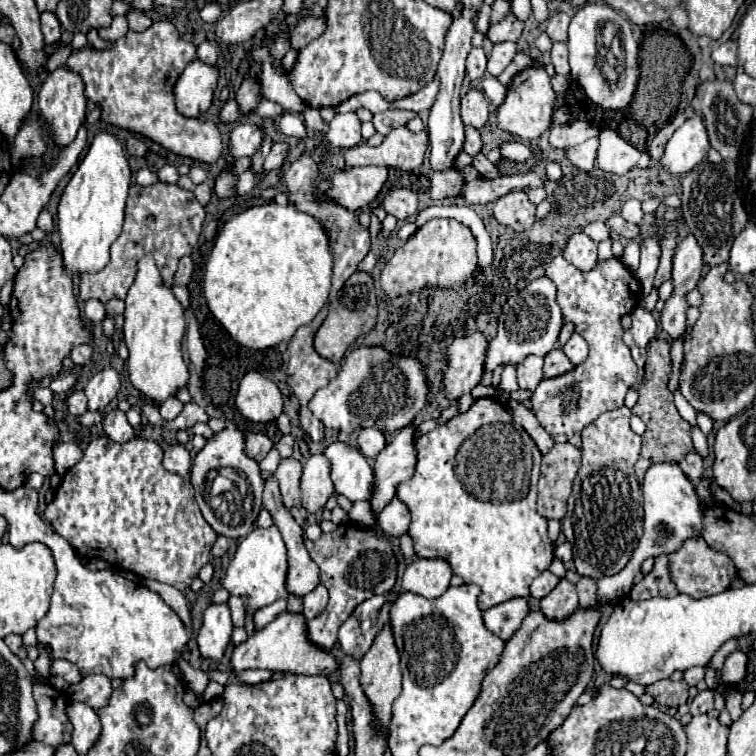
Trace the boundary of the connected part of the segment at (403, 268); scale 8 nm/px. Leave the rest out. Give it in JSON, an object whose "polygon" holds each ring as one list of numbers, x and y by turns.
{"polygon":[[441,219,441,221,427,221,419,231,395,251,391,261,385,265,381,273,381,287,383,293,389,297,403,295,415,289,425,287,459,287,465,283,473,271,477,269,477,243,469,227,455,219]]}

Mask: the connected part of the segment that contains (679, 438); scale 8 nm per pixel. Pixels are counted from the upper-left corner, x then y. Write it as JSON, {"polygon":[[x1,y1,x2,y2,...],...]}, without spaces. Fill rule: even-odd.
{"polygon":[[651,339,649,341,645,375,643,375,643,381,641,381,639,389,637,389,639,391,639,401,631,409,633,415,637,415,647,425,647,431,643,433,641,455,639,455,639,461,635,463,635,475,637,475,639,481,643,481,643,475,645,475,649,465,661,463,661,461,677,463,693,447,693,443,691,443,691,427,689,427,689,423,685,419,681,419,681,415,679,415,679,411,677,411,677,407,673,403,673,395,667,389,667,379,669,379,669,371,671,371,669,349,671,349,671,345,667,341,663,341,663,339]]}

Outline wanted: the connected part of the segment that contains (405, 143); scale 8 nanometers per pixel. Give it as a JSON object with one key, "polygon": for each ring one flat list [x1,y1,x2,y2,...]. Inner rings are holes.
{"polygon":[[403,125,387,133,379,147,357,145,343,151,343,157,351,167,383,165,401,171,415,171,421,167,425,151,427,151,427,131,413,133]]}

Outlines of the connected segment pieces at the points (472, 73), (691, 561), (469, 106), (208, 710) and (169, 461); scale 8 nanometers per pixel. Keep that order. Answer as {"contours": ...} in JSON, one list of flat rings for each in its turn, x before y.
{"contours":[[[473,47,469,57,467,57,467,77,471,81,481,79,483,73,485,73,485,63,487,63,487,59,485,59,483,49,481,47]],[[701,537,685,539,683,545,677,551,669,553,667,557,669,557,669,575,671,575,673,583,677,585,679,593,685,593,693,599,711,597,715,593,729,589,737,577,737,569,733,565,733,561,729,559,729,555,711,549]],[[469,89,461,97,461,117,465,125,481,129,489,119,489,101,479,89]],[[221,699,207,701,207,703,203,703,203,705,199,705,195,709,195,723,201,727,201,731,205,729,205,725,207,725,209,719,213,719,213,717,219,715,219,711,221,711]],[[179,443,166,447,164,450,163,465,167,467,167,471,173,471,173,473,179,473,179,475,187,477,189,469,191,469,189,451,185,449,183,444]]]}

